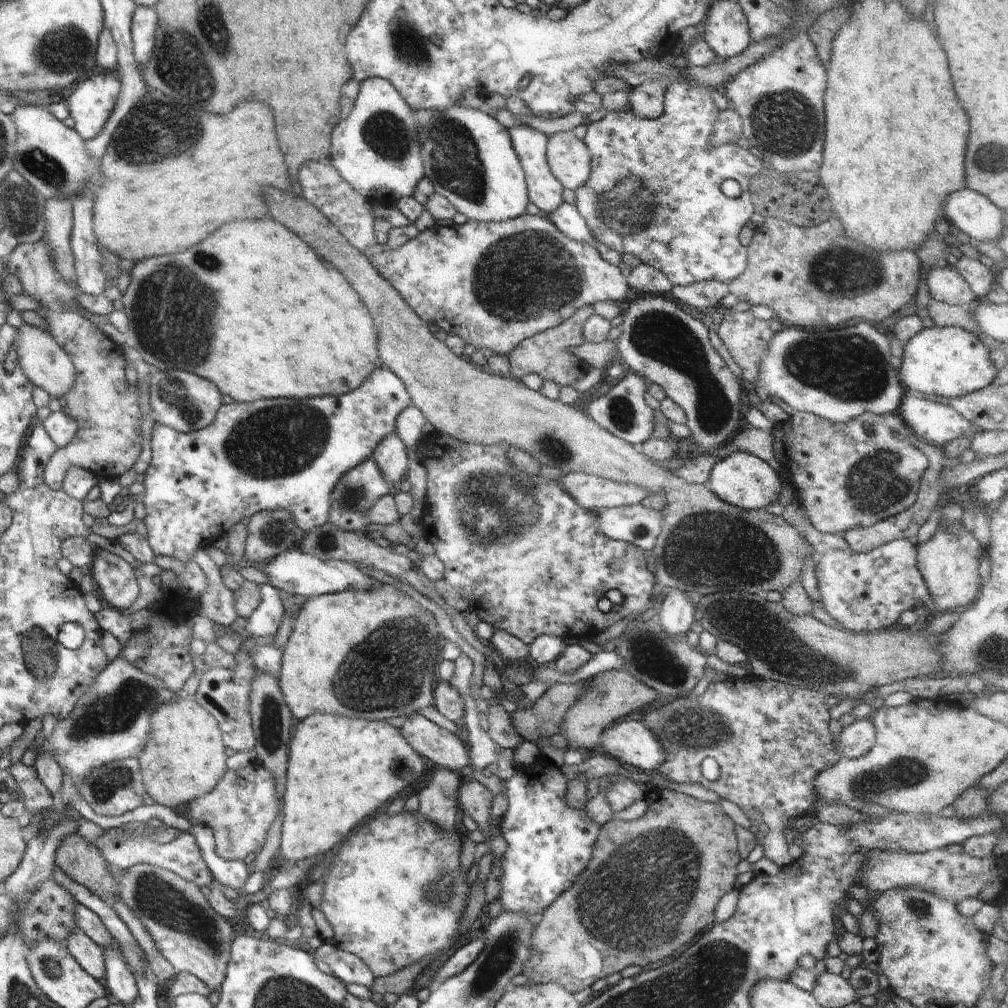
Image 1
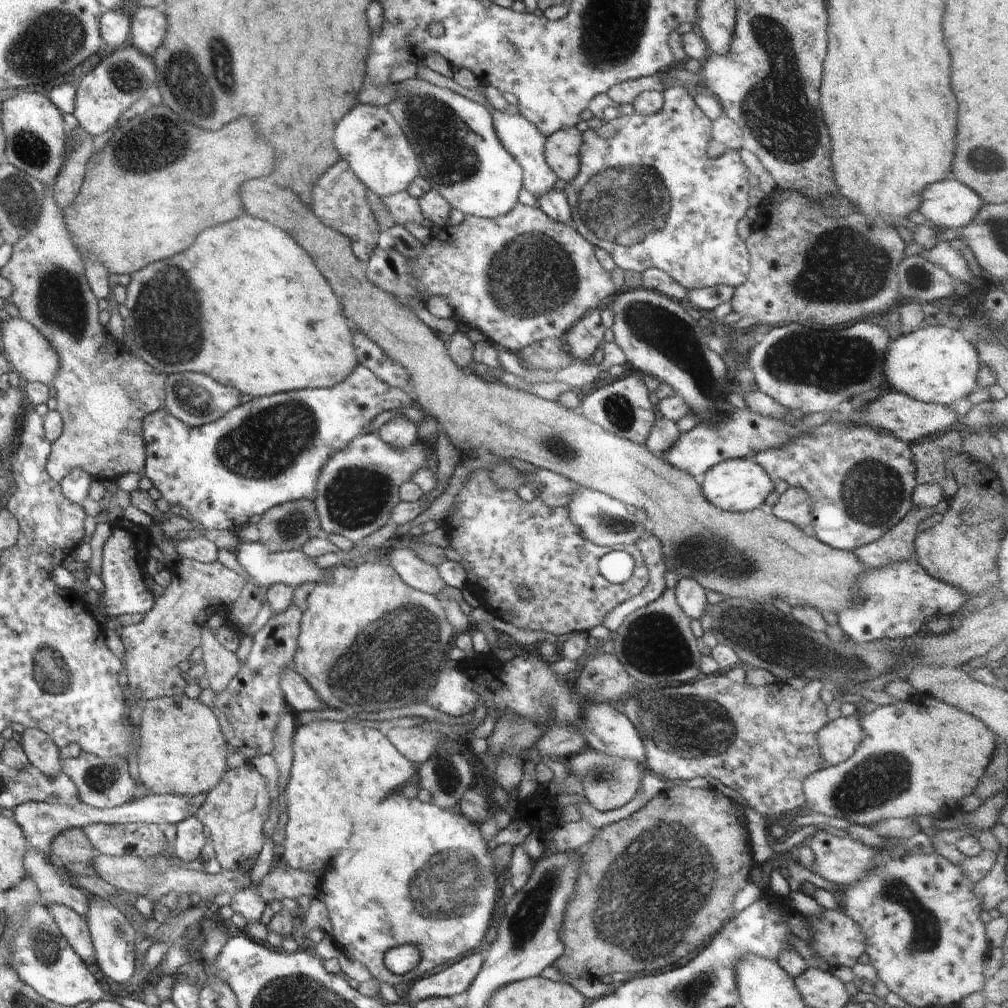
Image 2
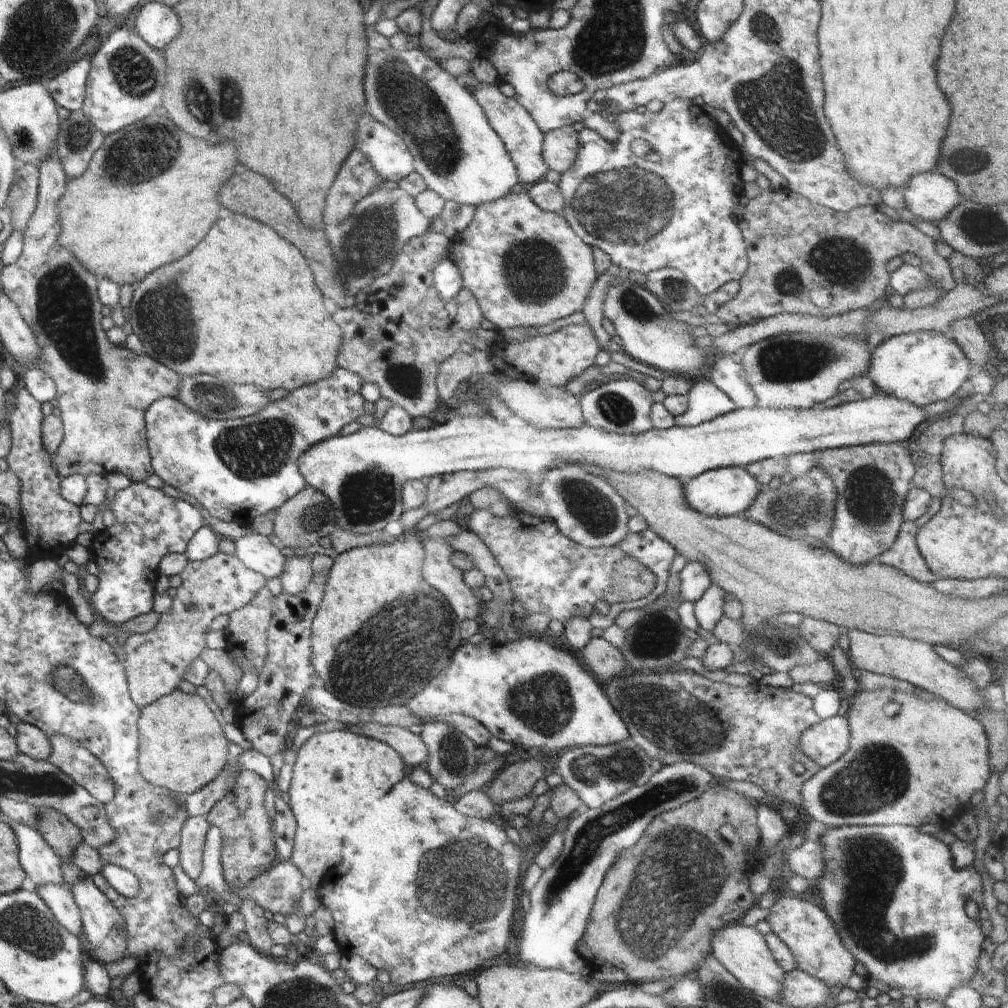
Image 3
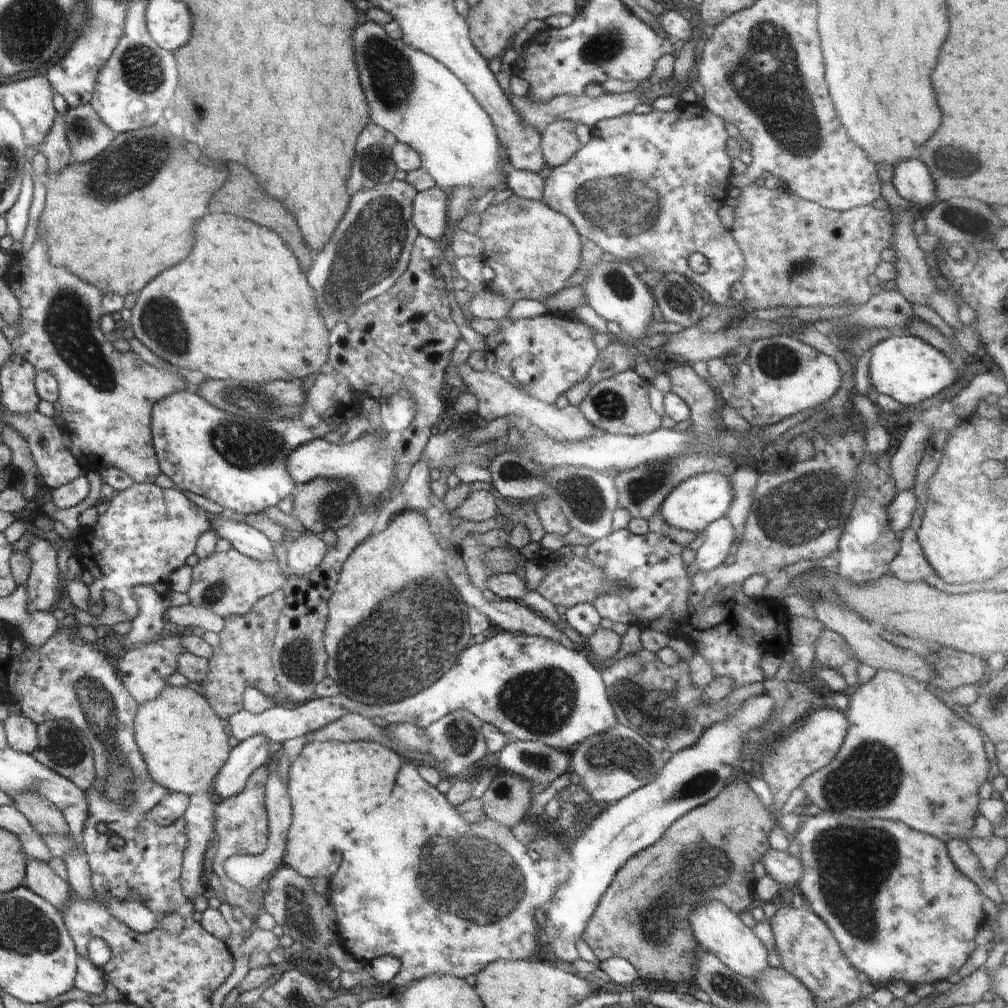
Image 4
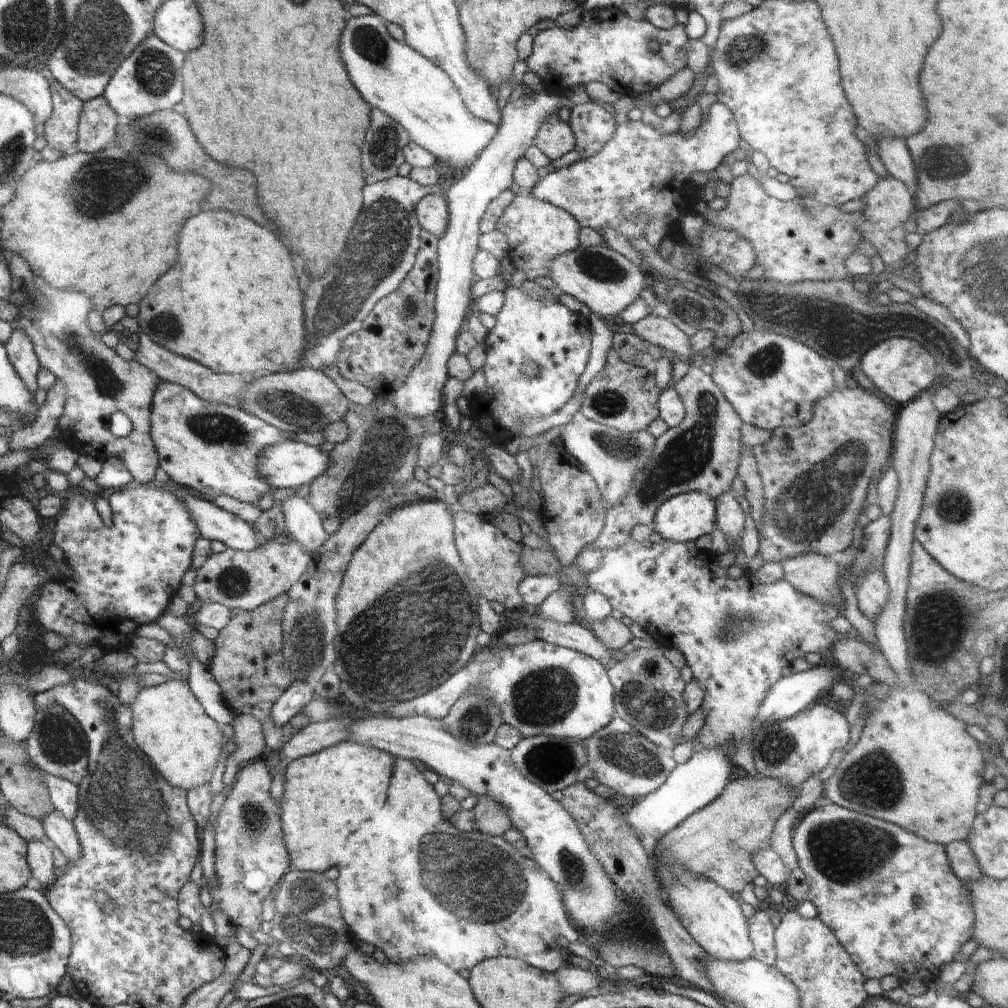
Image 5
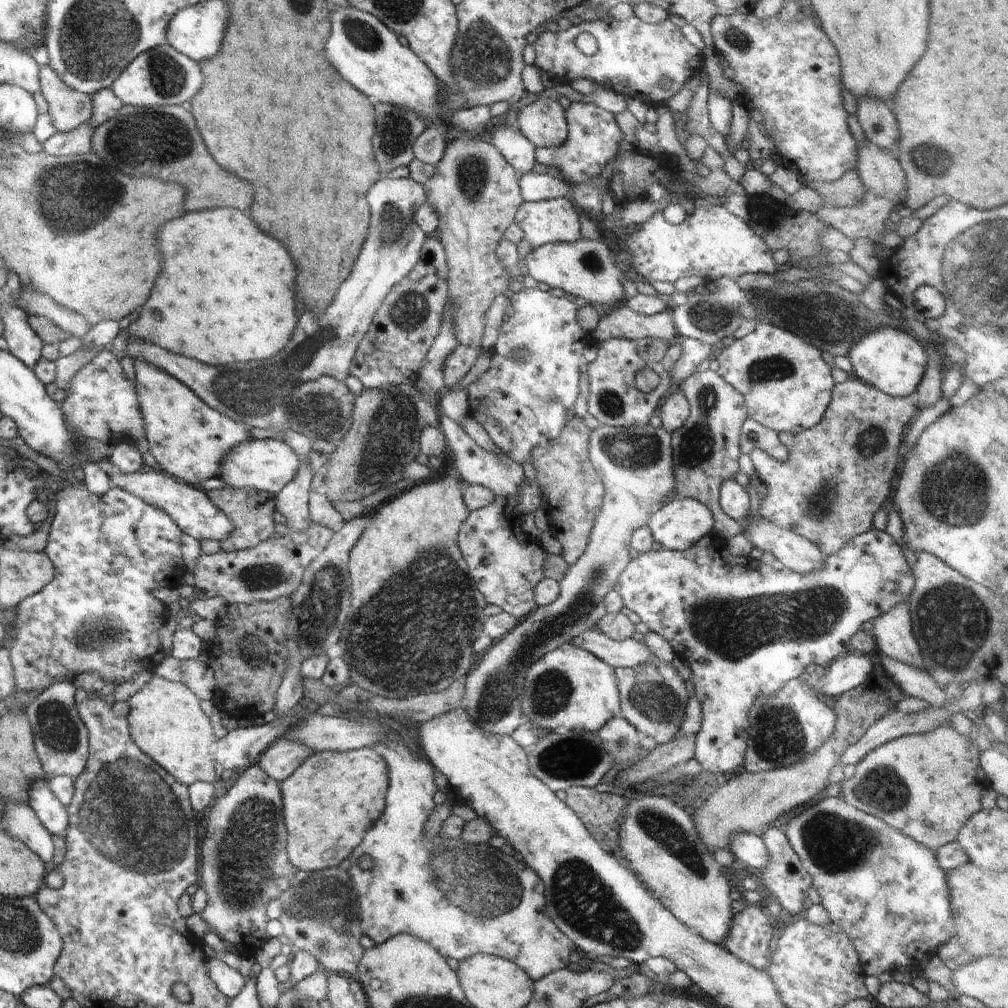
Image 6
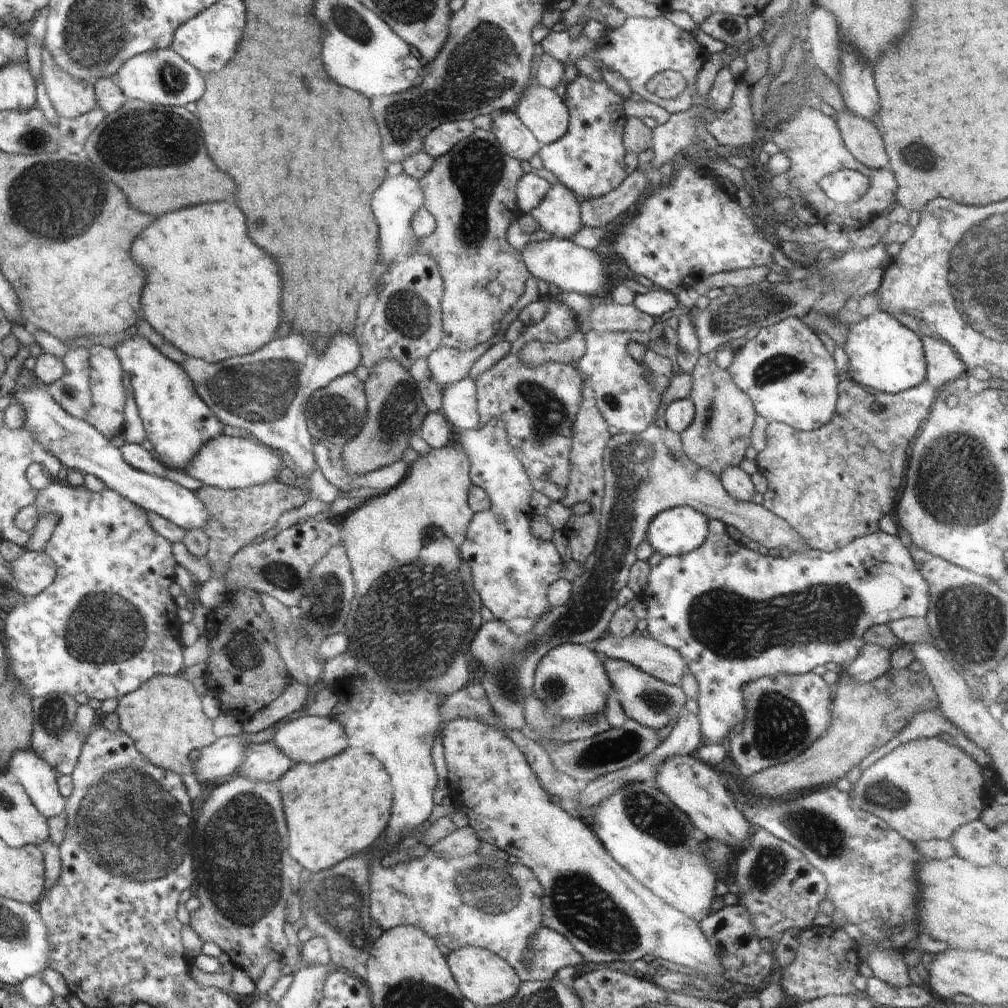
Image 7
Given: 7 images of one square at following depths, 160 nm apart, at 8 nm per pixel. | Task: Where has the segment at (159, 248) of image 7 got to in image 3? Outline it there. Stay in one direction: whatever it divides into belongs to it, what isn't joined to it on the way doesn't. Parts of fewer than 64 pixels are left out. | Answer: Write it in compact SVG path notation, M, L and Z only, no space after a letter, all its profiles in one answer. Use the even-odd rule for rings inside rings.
M228 212L224 218L218 218L218 222L210 228L208 236L188 256L176 260L176 264L172 262L164 268L158 268L156 272L152 272L152 276L148 276L148 280L144 280L144 284L138 284L138 288L134 290L132 304L129 308L130 328L142 342L145 355L154 357L156 361L176 372L181 378L198 374L210 374L210 376L216 376L224 382L258 384L266 390L283 388L290 393L302 386L316 384L316 382L328 378L328 374L334 372L338 367L336 358L338 358L338 352L340 352L340 344L344 342L342 332L340 326L334 322L332 315L326 310L324 306L325 298L316 286L314 278L312 278L312 272L306 266L306 260L302 258L302 254L292 244L282 240L270 226L264 226L258 220L252 220L248 216ZM188 294L190 294L190 318L188 318ZM316 306L318 306L318 316L316 316ZM316 318L318 318L318 322L316 322ZM194 324L202 324L202 330L194 330Z

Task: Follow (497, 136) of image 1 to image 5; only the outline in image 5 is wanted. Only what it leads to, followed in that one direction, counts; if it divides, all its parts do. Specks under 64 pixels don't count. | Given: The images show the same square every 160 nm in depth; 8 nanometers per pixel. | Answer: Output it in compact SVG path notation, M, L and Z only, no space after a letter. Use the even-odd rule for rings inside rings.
M376 13L350 18L344 34L340 36L340 56L348 70L352 84L358 88L362 98L386 112L387 116L406 129L409 139L419 147L431 152L438 161L454 166L462 173L484 150L498 130L498 125L475 117L464 104L456 85L431 60L410 48L405 42L394 39L386 29L386 22Z

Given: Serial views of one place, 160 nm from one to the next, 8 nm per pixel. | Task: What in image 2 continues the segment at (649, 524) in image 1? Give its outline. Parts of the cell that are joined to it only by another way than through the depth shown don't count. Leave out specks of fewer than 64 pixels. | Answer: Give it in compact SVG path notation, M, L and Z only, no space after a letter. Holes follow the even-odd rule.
M584 485L580 486L580 490L572 496L572 502L568 502L567 508L572 522L576 524L576 528L580 528L580 534L586 540L611 550L624 545L636 544L636 540L649 526L638 522L620 500Z

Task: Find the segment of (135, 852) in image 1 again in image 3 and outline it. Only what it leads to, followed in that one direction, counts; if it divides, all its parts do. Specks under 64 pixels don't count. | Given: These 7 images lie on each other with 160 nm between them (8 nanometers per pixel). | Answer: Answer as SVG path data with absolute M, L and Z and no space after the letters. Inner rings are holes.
M204 816L189 817L181 829L180 866L193 881L196 881L203 868L205 839L210 830Z

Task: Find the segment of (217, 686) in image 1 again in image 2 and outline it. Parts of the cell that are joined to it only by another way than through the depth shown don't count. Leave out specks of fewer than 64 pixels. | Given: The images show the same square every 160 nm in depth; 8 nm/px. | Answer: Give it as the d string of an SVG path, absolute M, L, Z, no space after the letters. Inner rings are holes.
M305 603L303 606L296 606L292 604L286 608L284 612L280 614L273 614L270 620L266 622L264 628L260 628L259 632L252 637L252 648L250 648L250 654L246 656L246 660L240 663L240 671L237 676L234 676L226 690L220 692L220 694L214 693L213 704L208 706L212 710L212 714L216 716L218 724L221 727L223 735L227 740L227 746L229 748L239 748L238 752L242 752L246 756L247 760L250 760L256 756L270 755L272 748L274 748L274 742L272 742L272 734L276 730L276 724L278 720L286 714L286 712L292 711L289 705L284 700L284 692L280 688L280 674L284 668L293 667L292 658L294 658L294 652L298 650L297 639L300 635L300 618L302 618L302 612L305 609Z

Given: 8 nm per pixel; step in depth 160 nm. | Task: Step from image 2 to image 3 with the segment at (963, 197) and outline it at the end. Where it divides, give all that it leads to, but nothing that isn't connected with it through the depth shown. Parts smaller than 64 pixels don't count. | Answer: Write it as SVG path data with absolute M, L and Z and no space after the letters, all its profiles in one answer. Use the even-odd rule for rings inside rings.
M937 170L912 175L902 194L915 217L935 224L962 200L957 184Z

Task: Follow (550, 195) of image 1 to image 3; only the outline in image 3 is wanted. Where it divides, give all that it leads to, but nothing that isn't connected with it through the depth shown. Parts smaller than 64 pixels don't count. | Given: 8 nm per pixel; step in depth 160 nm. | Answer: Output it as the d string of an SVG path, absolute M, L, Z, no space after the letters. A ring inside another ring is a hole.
M473 73L464 74L461 77L468 90L485 111L490 127L502 140L510 159L514 162L519 183L527 187L536 184L538 180L544 180L549 170L542 155L544 134L540 132L540 128L534 123L530 114L520 107L514 98L504 96L497 85L478 82Z

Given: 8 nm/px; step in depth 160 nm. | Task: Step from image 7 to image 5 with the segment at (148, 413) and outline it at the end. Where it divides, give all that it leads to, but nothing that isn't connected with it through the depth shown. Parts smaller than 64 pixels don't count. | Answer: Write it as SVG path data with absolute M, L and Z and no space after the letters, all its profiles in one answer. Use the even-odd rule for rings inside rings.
M164 381L164 388L156 392L156 412L151 412L151 435L152 440L156 440L160 468L163 468L178 486L186 486L210 501L214 501L220 494L226 494L252 504L258 504L260 496L270 490L263 477L259 476L257 456L265 448L279 443L282 439L288 439L287 434L250 412L205 401L188 388L168 381Z

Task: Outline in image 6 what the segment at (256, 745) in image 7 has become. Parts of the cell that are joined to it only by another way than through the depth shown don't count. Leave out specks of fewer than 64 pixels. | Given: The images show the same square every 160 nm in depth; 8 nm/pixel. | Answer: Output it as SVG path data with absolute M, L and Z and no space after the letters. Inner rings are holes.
M285 737L279 738L272 743L259 758L259 767L277 783L286 780L294 768L298 768L308 756L311 750L294 741L289 741Z

